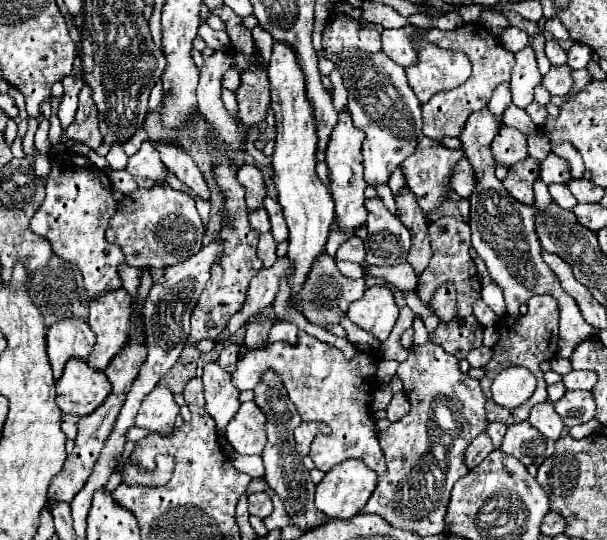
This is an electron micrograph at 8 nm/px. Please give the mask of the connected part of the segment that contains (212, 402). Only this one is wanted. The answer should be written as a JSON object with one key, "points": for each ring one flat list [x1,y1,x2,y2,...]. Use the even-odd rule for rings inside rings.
{"points":[[208,363,202,369,204,381,204,399,206,399,206,413,216,421,216,429,220,435,220,443,224,445,224,433,230,419,236,415,240,401,240,391,230,383,230,375,220,369,218,363]]}

